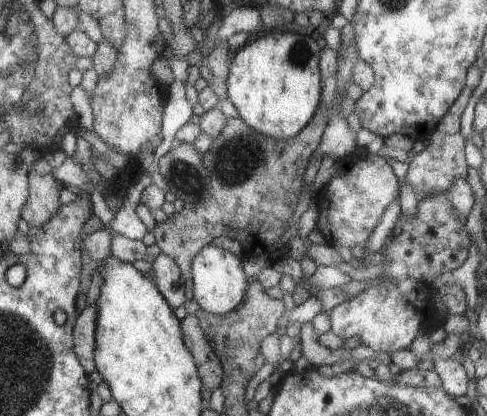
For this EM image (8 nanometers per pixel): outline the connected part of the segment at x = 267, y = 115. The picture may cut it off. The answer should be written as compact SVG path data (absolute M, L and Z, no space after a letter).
M266 33L262 37L245 42L230 54L230 69L226 77L226 97L234 105L237 115L256 133L264 137L284 141L294 137L314 115L320 101L320 47L314 39L298 33Z

